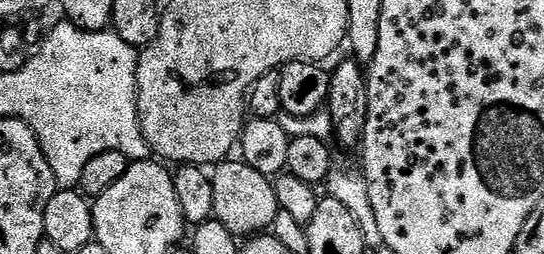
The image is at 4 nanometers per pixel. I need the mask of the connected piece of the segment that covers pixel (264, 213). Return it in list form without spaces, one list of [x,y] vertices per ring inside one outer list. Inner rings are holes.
[[[229,158],[218,163],[211,174],[214,217],[216,221],[225,224],[225,228],[228,228],[236,238],[248,238],[274,227],[276,216],[279,215],[281,209],[278,191],[268,175],[257,172],[242,159],[233,159]]]

